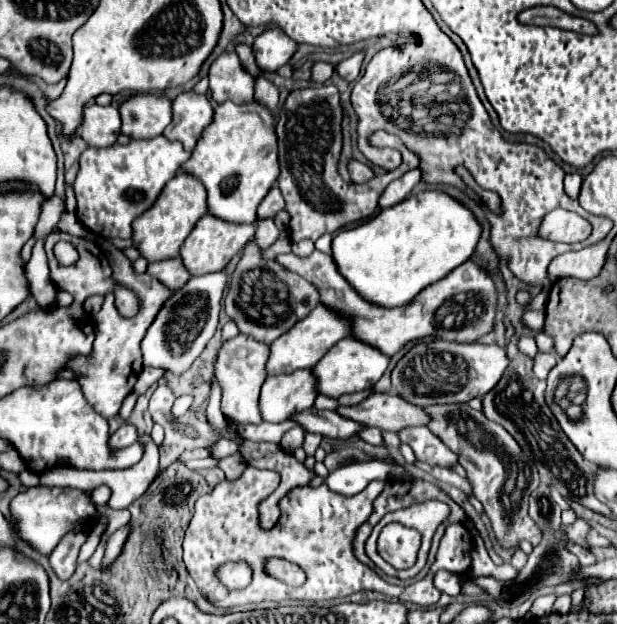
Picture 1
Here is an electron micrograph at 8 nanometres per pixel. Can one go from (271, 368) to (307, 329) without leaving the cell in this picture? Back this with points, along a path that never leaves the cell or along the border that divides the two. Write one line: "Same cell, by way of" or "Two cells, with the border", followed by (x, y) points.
Same cell, by way of (290, 346)

